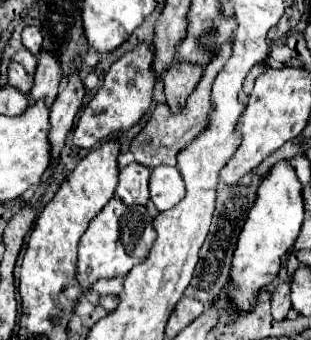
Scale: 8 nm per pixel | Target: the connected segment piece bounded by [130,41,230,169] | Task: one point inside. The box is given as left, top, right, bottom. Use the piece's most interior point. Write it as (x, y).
(164, 135)

